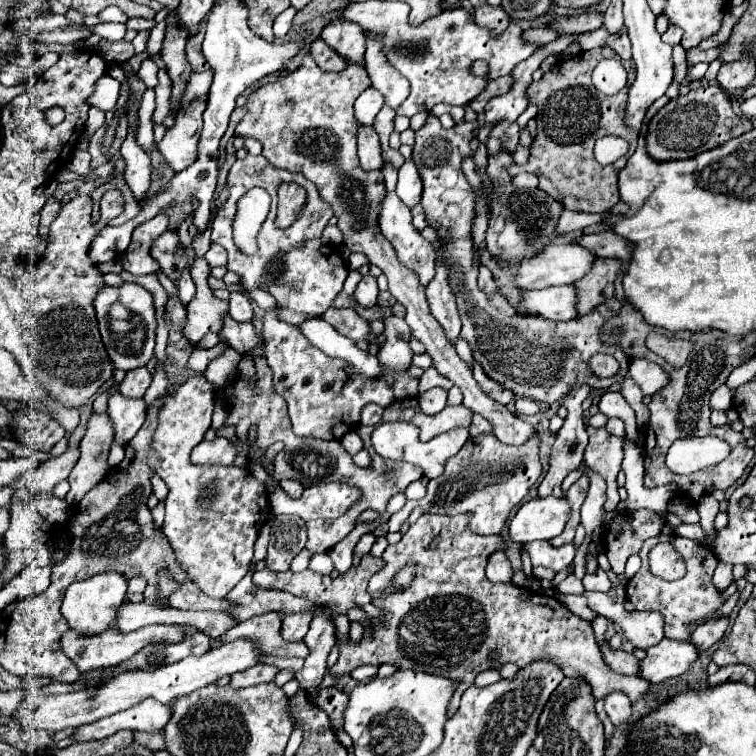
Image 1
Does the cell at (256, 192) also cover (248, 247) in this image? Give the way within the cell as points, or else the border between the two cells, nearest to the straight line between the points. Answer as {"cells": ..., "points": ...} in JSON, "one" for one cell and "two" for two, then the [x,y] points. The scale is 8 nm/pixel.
{"cells":"one","points":[[248,220]]}

